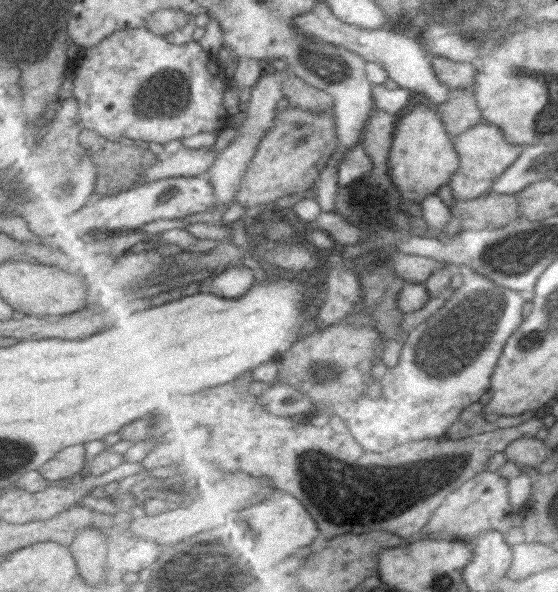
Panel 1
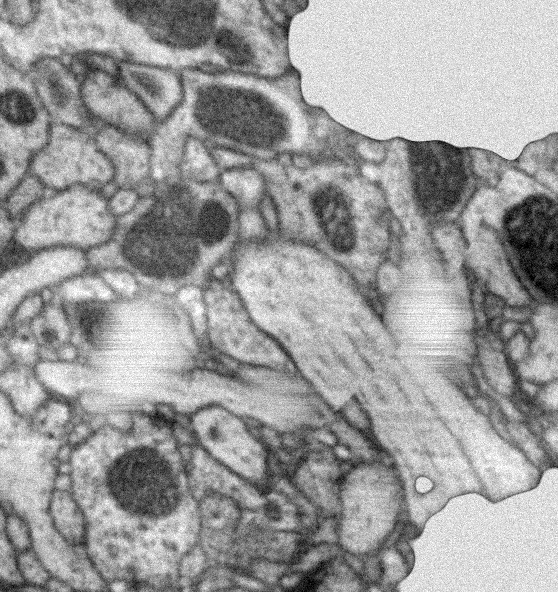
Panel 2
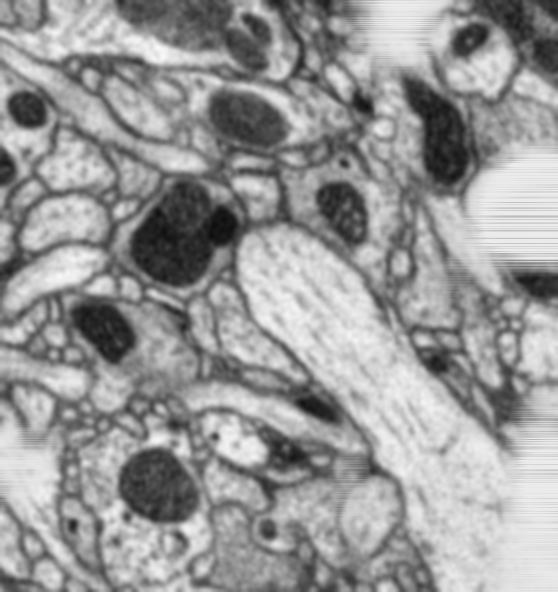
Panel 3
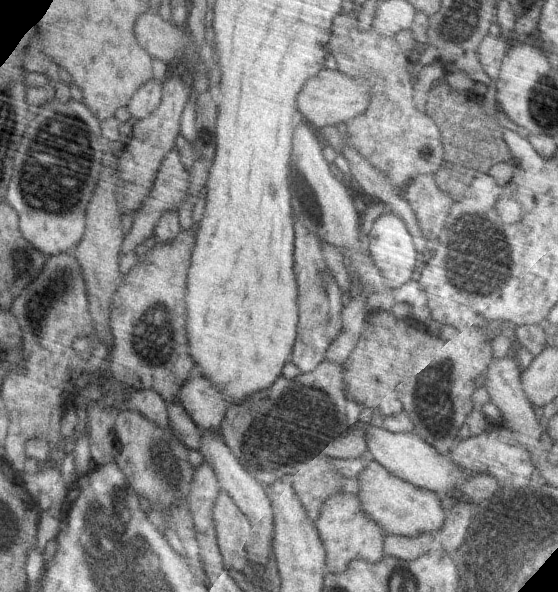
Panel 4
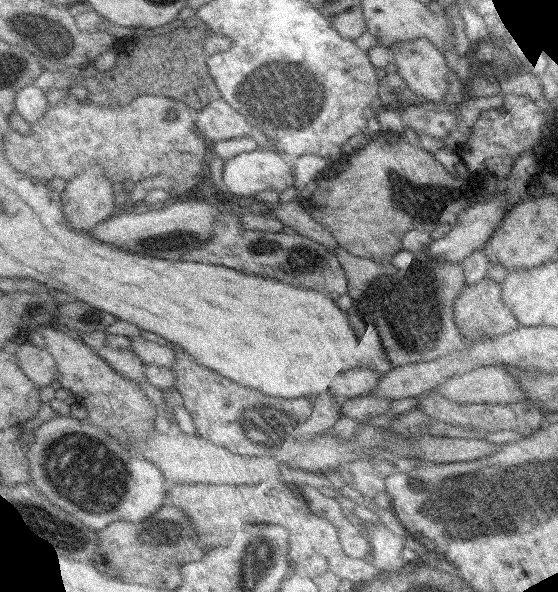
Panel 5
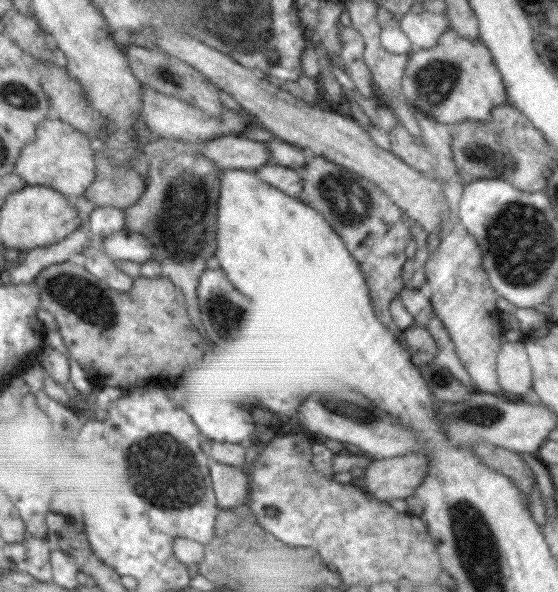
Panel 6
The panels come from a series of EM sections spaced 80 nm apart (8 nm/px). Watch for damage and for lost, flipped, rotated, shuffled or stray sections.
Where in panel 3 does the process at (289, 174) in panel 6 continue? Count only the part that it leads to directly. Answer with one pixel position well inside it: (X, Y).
(262, 193)

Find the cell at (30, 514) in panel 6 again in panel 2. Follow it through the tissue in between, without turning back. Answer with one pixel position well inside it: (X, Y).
(14, 455)

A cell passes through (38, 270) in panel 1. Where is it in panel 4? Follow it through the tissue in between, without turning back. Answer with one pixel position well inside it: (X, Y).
(330, 97)

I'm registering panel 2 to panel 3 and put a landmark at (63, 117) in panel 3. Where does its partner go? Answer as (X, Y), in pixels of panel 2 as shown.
(53, 115)

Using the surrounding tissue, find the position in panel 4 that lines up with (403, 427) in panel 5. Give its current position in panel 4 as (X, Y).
(166, 459)

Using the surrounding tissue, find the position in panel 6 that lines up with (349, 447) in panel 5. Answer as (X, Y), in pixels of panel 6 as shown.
(306, 124)

